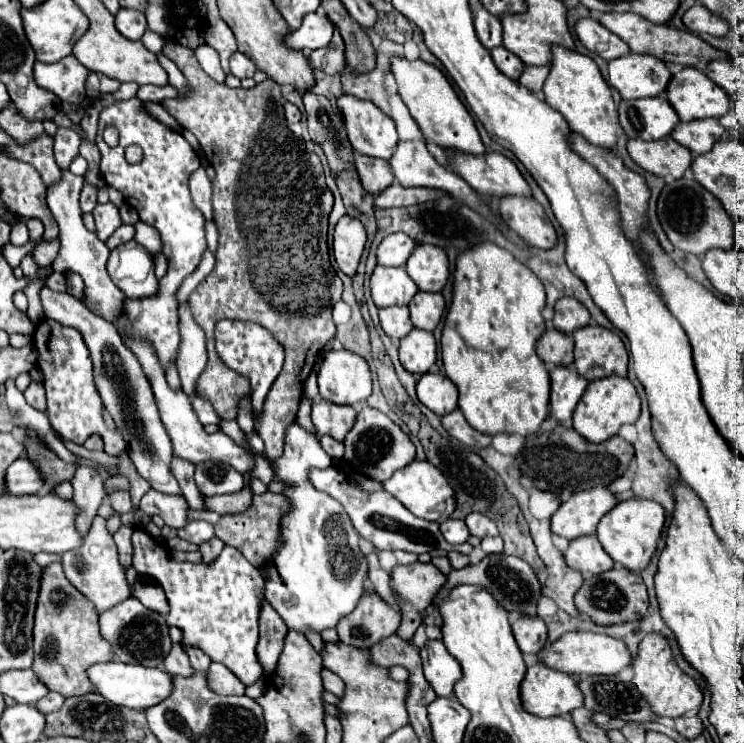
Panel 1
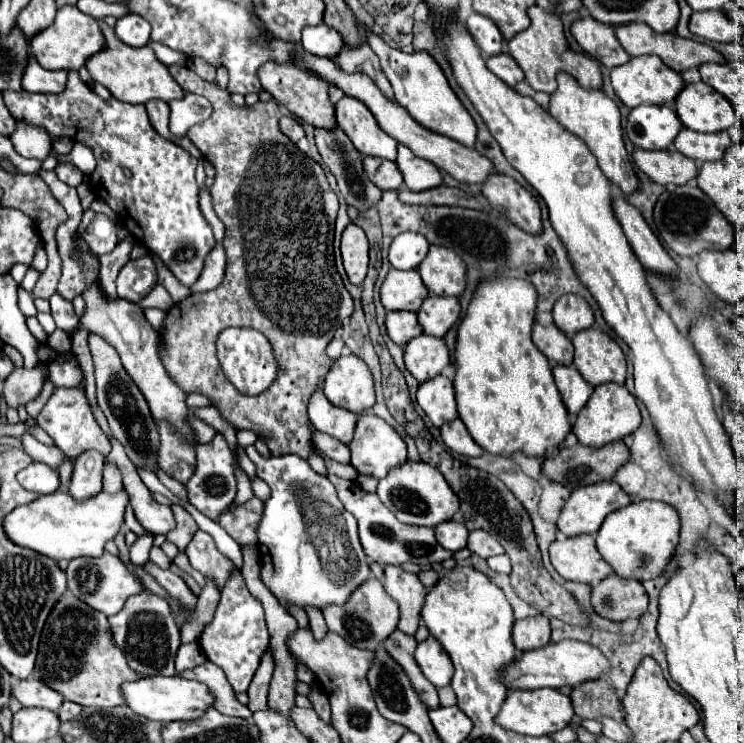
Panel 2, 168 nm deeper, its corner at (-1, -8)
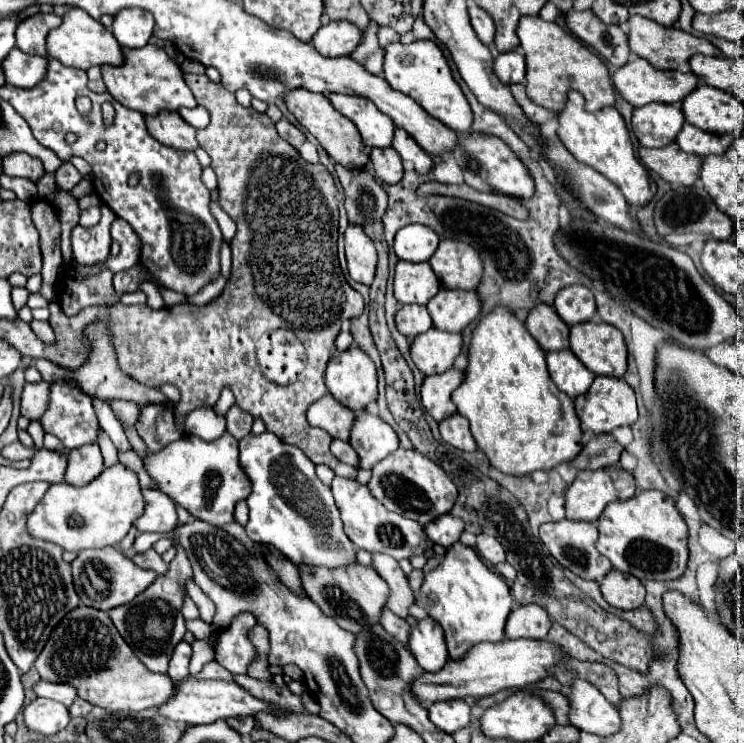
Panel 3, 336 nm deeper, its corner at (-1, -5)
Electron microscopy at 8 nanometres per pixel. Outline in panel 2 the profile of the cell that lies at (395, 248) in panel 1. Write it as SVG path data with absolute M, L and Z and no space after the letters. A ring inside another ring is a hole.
M401 233L393 239L389 247L389 263L395 269L417 269L419 263L425 259L429 249L429 243L419 233Z

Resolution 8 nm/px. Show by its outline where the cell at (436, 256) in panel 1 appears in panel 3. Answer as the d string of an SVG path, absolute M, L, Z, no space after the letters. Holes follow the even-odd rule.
M443 238L429 264L443 288L475 290L483 276L479 252L455 238Z

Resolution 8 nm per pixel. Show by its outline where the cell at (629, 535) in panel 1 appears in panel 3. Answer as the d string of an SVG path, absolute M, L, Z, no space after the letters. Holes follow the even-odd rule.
M643 490L631 500L611 502L597 520L597 550L609 558L615 570L645 580L675 580L687 568L687 524L679 514L675 500L665 492Z

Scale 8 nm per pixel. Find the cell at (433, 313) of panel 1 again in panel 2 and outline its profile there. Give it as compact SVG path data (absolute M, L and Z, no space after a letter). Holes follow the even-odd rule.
M429 295L421 309L417 311L419 323L423 327L423 333L433 335L433 337L443 337L451 325L459 319L461 307L457 297L435 297Z

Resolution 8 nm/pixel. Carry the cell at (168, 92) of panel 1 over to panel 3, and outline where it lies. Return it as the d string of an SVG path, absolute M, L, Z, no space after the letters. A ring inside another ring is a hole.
M163 112L159 116L147 116L147 130L149 134L165 146L175 150L195 150L195 128L187 124L177 112Z

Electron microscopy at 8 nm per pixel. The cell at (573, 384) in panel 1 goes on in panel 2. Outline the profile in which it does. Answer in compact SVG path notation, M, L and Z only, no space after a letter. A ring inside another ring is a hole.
M555 365L553 367L553 377L555 377L555 385L563 397L563 403L567 407L567 413L571 419L575 419L575 415L579 413L579 409L587 403L587 399L593 393L593 387L581 379L579 371L575 371L575 367L565 367L565 365Z

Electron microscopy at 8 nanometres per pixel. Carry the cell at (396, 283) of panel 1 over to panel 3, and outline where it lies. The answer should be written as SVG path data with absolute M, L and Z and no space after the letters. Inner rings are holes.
M399 260L395 266L395 298L401 304L427 304L441 284L429 262L411 264Z

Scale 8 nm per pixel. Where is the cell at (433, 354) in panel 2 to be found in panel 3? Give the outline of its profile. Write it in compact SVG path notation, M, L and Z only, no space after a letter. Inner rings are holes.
M437 328L419 334L411 344L411 356L415 366L423 374L441 374L453 366L453 360L463 348L461 334L439 332Z

